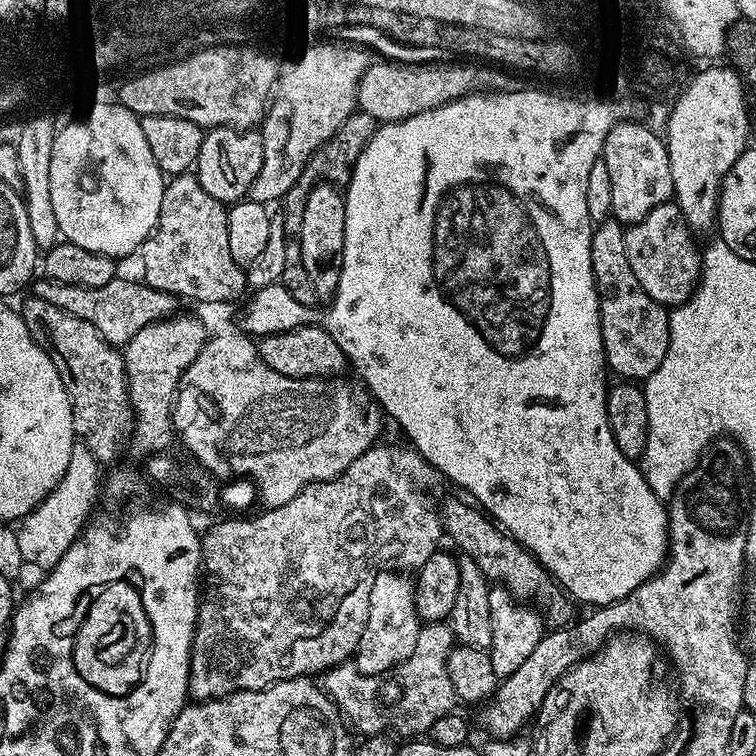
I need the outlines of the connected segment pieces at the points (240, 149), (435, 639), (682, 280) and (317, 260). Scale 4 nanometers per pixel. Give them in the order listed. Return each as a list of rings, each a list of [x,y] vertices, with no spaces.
[[[210,128],[204,133],[202,150],[198,150],[198,158],[194,175],[196,181],[219,204],[231,206],[247,197],[252,189],[254,178],[258,178],[258,170],[262,170],[264,147],[260,132],[243,128]]]
[[[447,623],[424,624],[414,654],[396,667],[381,671],[379,675],[365,674],[355,663],[345,662],[323,673],[322,687],[336,703],[341,717],[353,729],[356,727],[361,737],[397,732],[404,736],[400,738],[420,738],[431,733],[438,718],[457,707],[456,691],[448,673],[448,655],[453,647],[454,637]]]
[[[675,202],[654,206],[646,218],[625,231],[626,258],[630,262],[630,270],[634,270],[634,278],[638,278],[642,290],[646,290],[654,302],[675,306],[685,304],[691,298],[702,268],[702,256],[698,248],[696,252],[696,244],[691,235],[693,233],[684,223],[680,207]]]
[[[316,182],[307,189],[302,201],[304,209],[300,212],[300,253],[302,254],[302,266],[306,266],[306,274],[310,282],[314,282],[314,290],[317,297],[331,298],[336,295],[338,278],[342,274],[342,254],[344,253],[344,243],[346,242],[346,206],[344,205],[344,192],[335,183]]]

